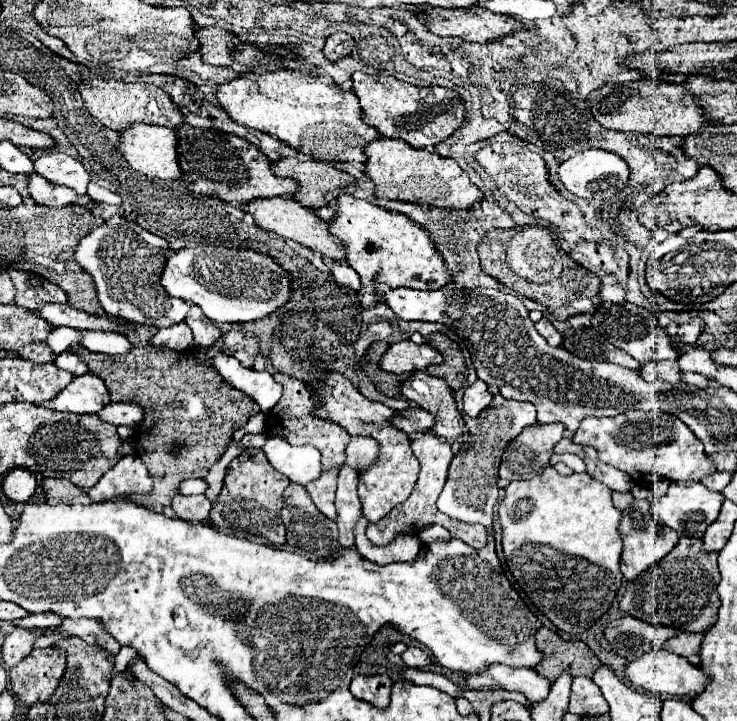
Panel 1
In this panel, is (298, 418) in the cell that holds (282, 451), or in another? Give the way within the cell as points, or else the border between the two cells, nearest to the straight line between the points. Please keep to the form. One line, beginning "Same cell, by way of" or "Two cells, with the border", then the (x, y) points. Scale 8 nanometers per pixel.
Two cells, with the border (266, 436), (282, 437), (283, 439), (285, 439), (285, 441), (288, 441), (291, 445), (294, 446), (316, 447), (321, 454), (321, 465), (323, 473)

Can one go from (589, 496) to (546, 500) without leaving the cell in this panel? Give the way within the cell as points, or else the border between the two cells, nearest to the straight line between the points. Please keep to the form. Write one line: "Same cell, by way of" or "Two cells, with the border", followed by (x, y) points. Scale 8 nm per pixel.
Same cell, by way of (569, 508)

